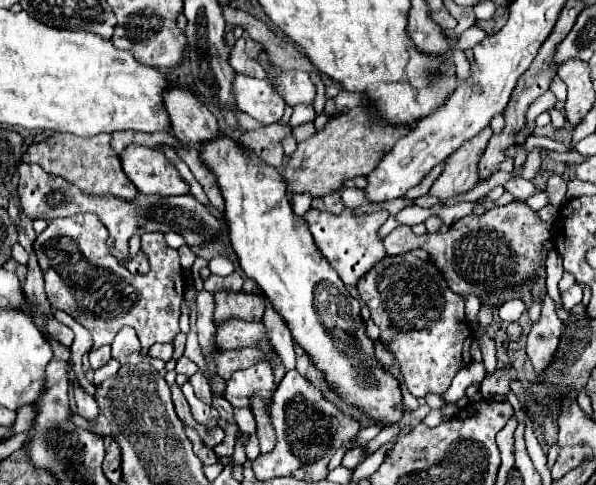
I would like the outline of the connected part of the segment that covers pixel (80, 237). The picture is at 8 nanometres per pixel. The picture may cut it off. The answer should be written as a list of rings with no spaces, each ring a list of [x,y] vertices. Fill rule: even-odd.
[[[93,214],[55,218],[37,236],[33,248],[45,276],[45,294],[55,310],[63,310],[85,326],[95,346],[111,344],[123,326],[135,328],[143,348],[155,342],[173,342],[179,330],[185,292],[177,250],[169,248],[161,232],[143,234],[141,250],[149,256],[151,272],[131,276],[107,248],[107,228]]]

